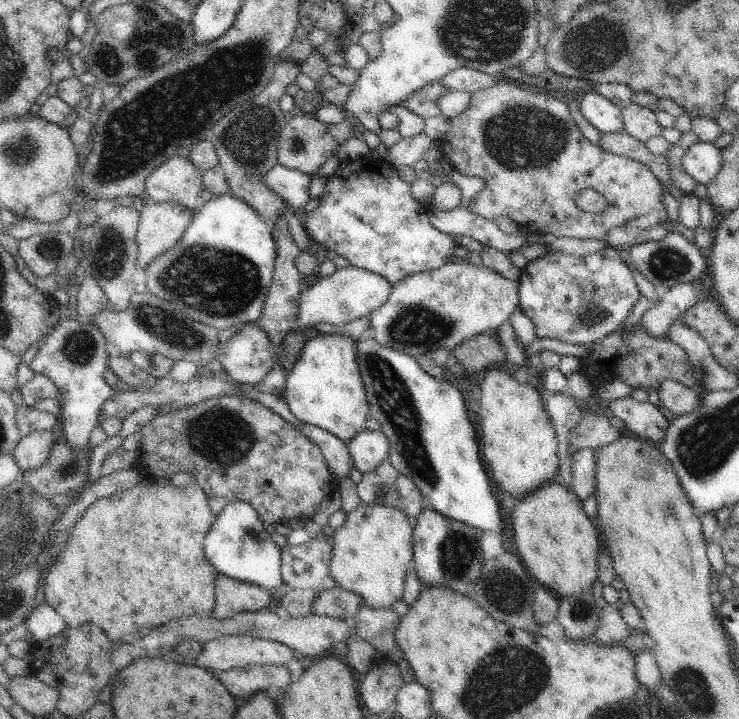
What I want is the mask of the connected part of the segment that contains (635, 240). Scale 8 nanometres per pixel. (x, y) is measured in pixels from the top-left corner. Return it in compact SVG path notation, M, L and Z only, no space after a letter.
M662 223L643 231L630 227L614 227L608 230L603 240L608 247L618 249L619 251L632 250L639 244L648 241L661 241L669 232Z

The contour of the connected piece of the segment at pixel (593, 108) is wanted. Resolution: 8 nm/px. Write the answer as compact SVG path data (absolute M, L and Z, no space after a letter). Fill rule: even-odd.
M596 91L588 92L580 100L584 118L600 133L623 132L623 110Z

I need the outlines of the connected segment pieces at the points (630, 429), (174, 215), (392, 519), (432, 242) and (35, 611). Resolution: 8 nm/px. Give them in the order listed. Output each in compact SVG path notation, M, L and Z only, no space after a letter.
M627 395L612 401L609 408L610 418L618 422L624 432L653 440L658 445L664 440L671 416L649 400L639 402Z
M142 199L139 204L137 268L145 268L158 255L170 250L182 238L195 210L175 202L154 203Z
M360 503L356 510L346 514L346 519L344 525L338 527L335 531L334 545L333 545L333 555L331 560L331 575L337 580L338 586L347 591L352 591L353 593L359 594L363 599L363 604L367 607L372 607L375 609L394 607L393 604L396 600L400 600L403 595L404 590L404 577L408 572L409 568L412 566L413 560L413 526L410 524L410 520L407 518L407 514L403 509L396 508L394 505L383 505L382 503Z
M370 155L360 160L341 161L334 174L326 178L318 207L303 217L310 248L315 250L322 246L327 252L334 250L352 266L378 273L393 286L408 276L436 270L455 261L454 252L461 245L458 238L456 235L444 234L432 226L427 213L429 203L416 200L411 184L398 176L398 169L392 163L384 159L374 159Z
M46 603L35 606L25 620L28 637L35 643L46 642L66 628L66 622Z

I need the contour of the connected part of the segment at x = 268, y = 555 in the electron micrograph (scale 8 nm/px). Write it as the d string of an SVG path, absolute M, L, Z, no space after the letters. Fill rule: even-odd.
M242 501L227 504L204 540L204 554L219 574L251 582L273 592L283 583L281 558L284 548L272 541L262 523L249 504Z

